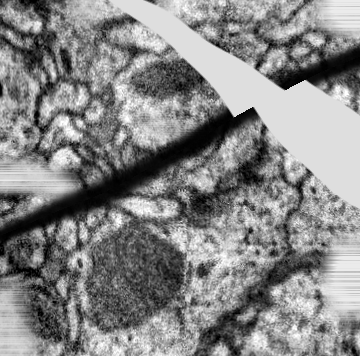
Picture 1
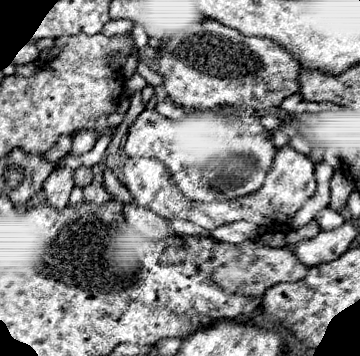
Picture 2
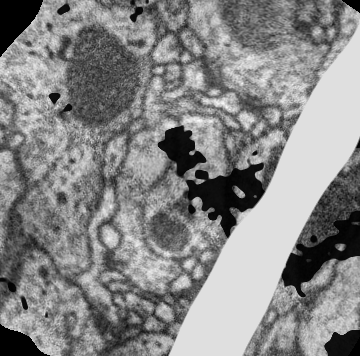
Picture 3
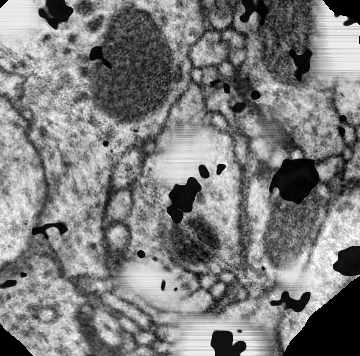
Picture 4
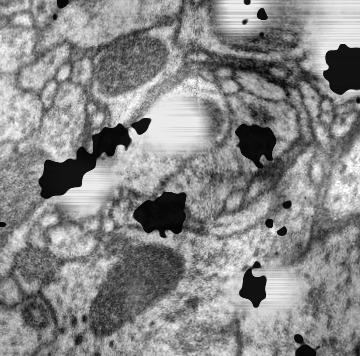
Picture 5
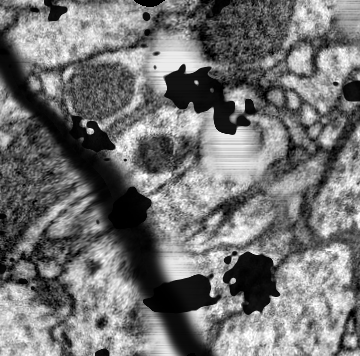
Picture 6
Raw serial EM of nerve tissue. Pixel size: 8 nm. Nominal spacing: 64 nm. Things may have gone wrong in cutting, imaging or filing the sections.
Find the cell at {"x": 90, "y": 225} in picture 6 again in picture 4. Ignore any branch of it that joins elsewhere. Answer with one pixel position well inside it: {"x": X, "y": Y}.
{"x": 209, "y": 50}

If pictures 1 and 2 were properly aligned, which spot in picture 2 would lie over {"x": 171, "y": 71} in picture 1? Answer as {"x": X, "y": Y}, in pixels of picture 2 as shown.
{"x": 243, "y": 55}

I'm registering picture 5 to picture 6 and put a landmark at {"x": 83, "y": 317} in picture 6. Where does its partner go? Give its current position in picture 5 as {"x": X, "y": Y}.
{"x": 60, "y": 332}

